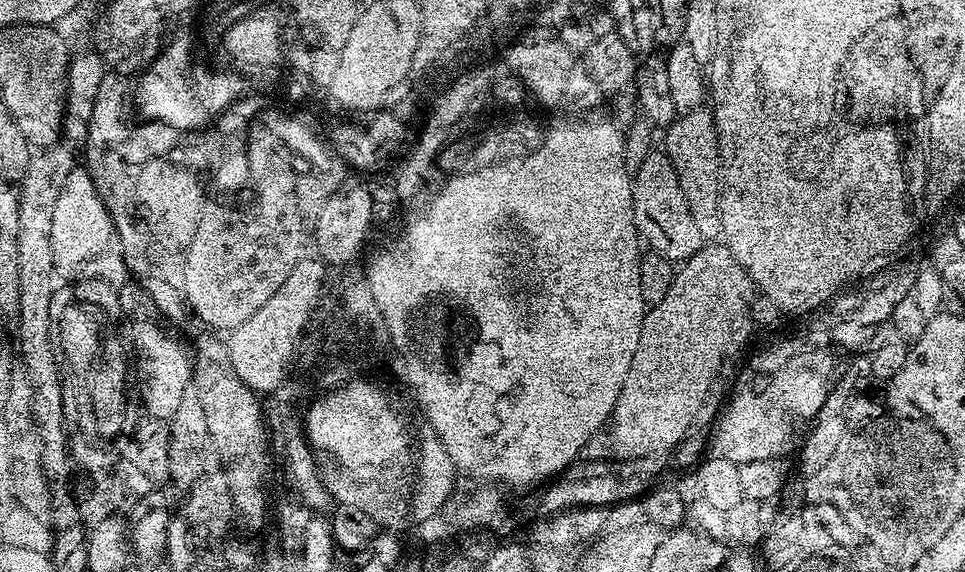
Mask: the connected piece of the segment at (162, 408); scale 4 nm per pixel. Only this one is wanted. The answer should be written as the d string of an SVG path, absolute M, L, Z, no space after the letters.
M123 284L118 289L118 302L122 302L124 320L132 323L132 348L136 351L134 376L136 374L140 379L140 400L148 411L145 413L154 420L171 421L173 414L178 411L182 393L192 377L193 353L189 345L165 323L158 306L154 306L154 298L150 298L150 294L146 294L140 284Z

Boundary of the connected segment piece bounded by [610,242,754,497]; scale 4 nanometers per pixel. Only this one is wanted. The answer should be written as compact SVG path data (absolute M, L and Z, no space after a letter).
M708 242L698 250L698 254L683 261L674 282L670 282L666 298L645 311L638 350L634 350L630 374L626 374L626 382L622 382L618 402L610 417L612 448L624 463L618 468L623 495L625 492L628 496L639 497L653 483L651 480L670 464L676 447L686 438L701 435L705 431L703 428L707 429L719 417L729 395L728 387L740 364L742 368L745 363L753 339L753 299L754 285L748 278L748 272L737 262L734 254L730 254L727 244Z

